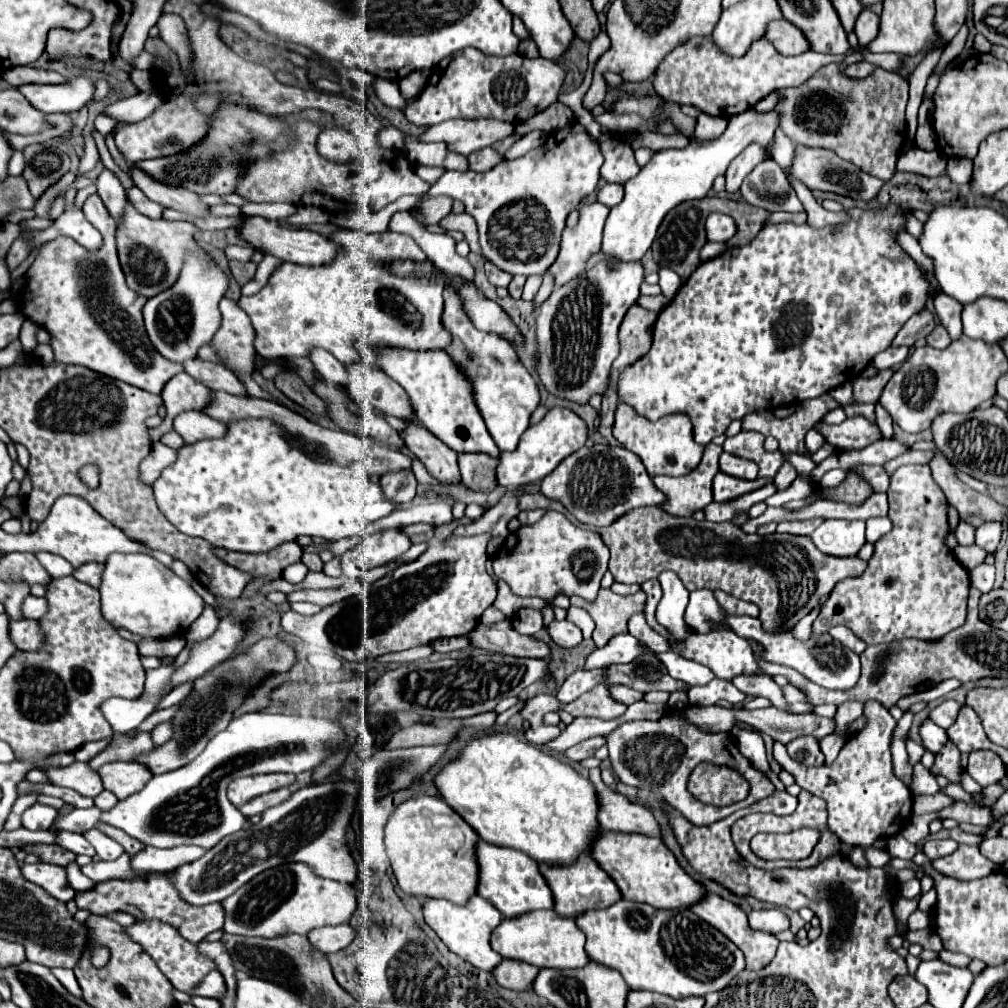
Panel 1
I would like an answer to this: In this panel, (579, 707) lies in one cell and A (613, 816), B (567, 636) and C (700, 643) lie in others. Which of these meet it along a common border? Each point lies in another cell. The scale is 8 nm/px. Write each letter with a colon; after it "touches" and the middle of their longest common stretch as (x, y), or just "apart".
A: apart
B: apart
C: apart

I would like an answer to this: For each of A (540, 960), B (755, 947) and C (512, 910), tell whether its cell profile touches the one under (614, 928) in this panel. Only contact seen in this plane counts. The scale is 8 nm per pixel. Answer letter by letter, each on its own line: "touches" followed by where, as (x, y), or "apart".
A: touches (584, 939)
B: touches (721, 932)
C: apart

